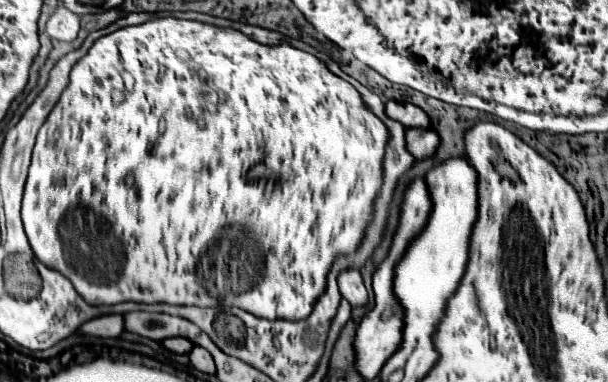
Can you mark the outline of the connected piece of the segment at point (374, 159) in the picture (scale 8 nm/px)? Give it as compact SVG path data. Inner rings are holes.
M173 16L153 18L97 38L89 52L73 66L69 86L49 112L33 148L21 208L25 234L33 254L47 268L59 270L63 276L67 276L85 302L95 306L119 304L127 300L183 306L225 304L251 310L259 318L301 320L313 312L313 302L317 302L317 298L325 292L327 274L337 254L357 250L365 238L367 226L373 222L375 200L383 184L385 144L389 138L389 128L371 112L361 94L347 80L335 76L327 64L317 60L313 54L297 50L285 40L275 46L265 46L235 28L221 28L207 22L181 20Z

